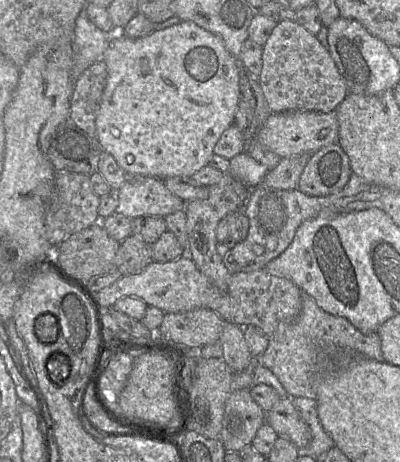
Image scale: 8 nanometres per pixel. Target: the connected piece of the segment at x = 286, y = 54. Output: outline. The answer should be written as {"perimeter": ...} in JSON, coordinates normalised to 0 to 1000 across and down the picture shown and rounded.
{"perimeter":[[[723,43],[695,48],[658,100],[645,177],[678,245],[833,242],[870,203],[823,110],[788,76],[740,45]]]}

